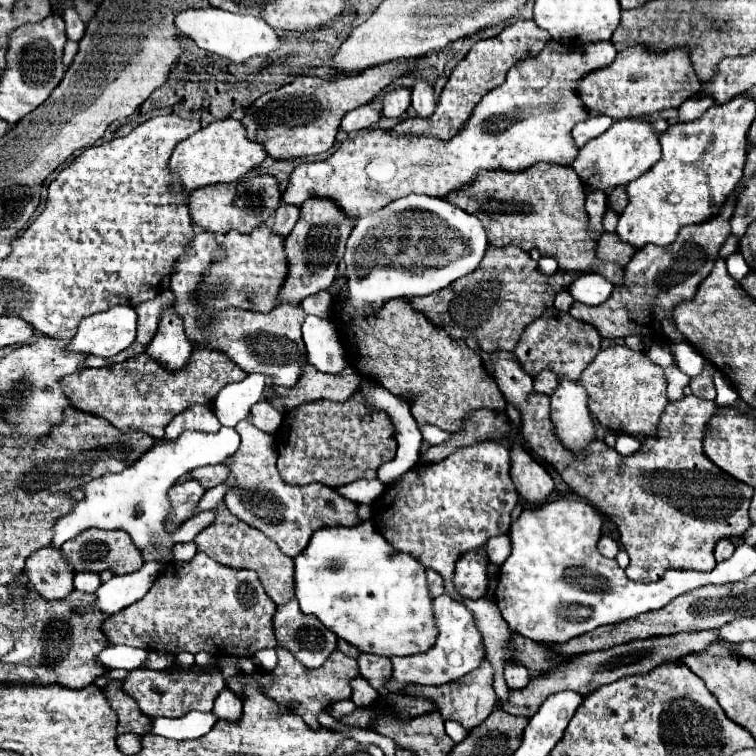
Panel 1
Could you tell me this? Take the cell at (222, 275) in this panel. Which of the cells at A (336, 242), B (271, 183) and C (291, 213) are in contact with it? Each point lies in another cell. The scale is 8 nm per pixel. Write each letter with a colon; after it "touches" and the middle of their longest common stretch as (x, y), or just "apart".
A: touches (286, 271)
B: touches (242, 232)
C: touches (275, 232)

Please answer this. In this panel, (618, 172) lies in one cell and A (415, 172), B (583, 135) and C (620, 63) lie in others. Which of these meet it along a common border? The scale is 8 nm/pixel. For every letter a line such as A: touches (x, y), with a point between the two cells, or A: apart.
A: touches (576, 156)
B: touches (596, 136)
C: touches (627, 118)

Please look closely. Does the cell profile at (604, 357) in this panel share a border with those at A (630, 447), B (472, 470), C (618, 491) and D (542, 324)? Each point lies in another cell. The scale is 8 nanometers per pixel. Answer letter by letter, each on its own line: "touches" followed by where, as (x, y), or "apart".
A: touches (629, 435)
B: apart
C: touches (658, 425)
D: touches (588, 363)

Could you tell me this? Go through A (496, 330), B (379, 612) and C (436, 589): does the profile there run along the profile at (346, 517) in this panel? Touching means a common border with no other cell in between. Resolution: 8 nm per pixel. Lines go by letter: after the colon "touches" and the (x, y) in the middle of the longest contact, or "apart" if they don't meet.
A: apart
B: touches (324, 527)
C: apart

